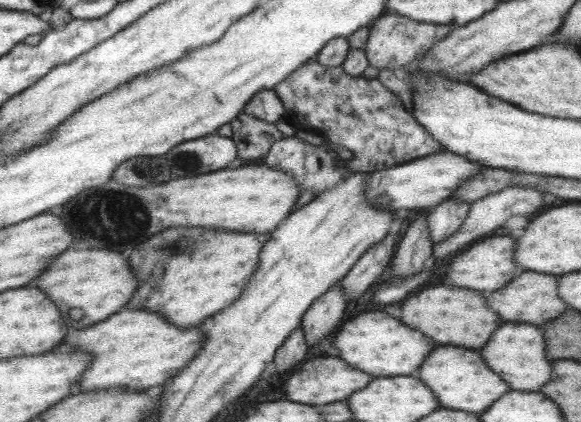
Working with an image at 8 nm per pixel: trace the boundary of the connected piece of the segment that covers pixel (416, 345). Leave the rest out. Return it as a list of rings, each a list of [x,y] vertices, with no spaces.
[[[381,309],[349,320],[337,334],[333,346],[341,351],[340,357],[347,359],[347,363],[375,377],[419,377],[419,365],[433,349],[431,339],[427,339],[421,331],[403,325],[399,318],[391,317]]]

